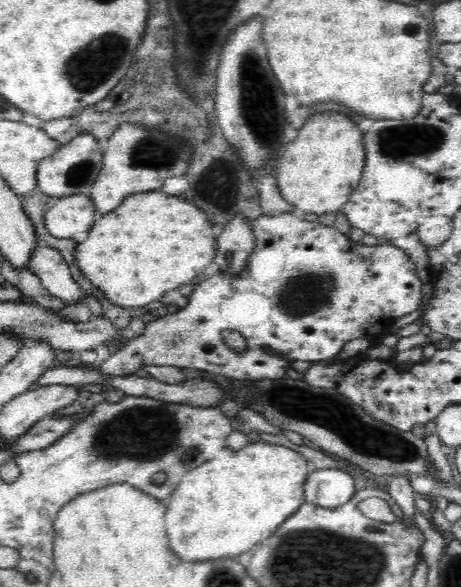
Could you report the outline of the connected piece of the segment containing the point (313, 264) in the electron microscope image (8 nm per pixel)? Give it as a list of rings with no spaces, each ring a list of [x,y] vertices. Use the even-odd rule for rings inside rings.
[[[290,211],[275,215],[262,215],[250,222],[252,232],[256,237],[255,247],[252,254],[248,257],[245,269],[238,275],[230,275],[224,271],[219,271],[213,276],[204,276],[204,280],[200,281],[196,288],[189,294],[187,298],[179,305],[179,307],[168,313],[164,317],[160,317],[150,321],[146,326],[144,333],[140,336],[135,335],[132,339],[128,339],[126,346],[119,349],[111,350],[103,355],[100,366],[96,366],[106,377],[109,376],[126,376],[130,374],[139,374],[144,366],[172,366],[180,369],[194,369],[204,371],[216,375],[222,375],[238,380],[264,380],[282,381],[284,380],[285,371],[290,367],[290,361],[319,362],[328,361],[336,357],[344,346],[355,339],[368,339],[373,343],[379,342],[383,336],[386,336],[397,318],[402,318],[410,312],[414,312],[419,308],[422,294],[421,288],[423,283],[418,279],[416,265],[404,250],[389,244],[367,246],[360,241],[350,239],[348,235],[338,231],[333,225],[326,226],[317,221],[308,221],[301,217],[298,211]],[[224,330],[234,330],[242,334],[247,343],[246,351],[234,351],[226,346],[226,342],[222,336]]]

